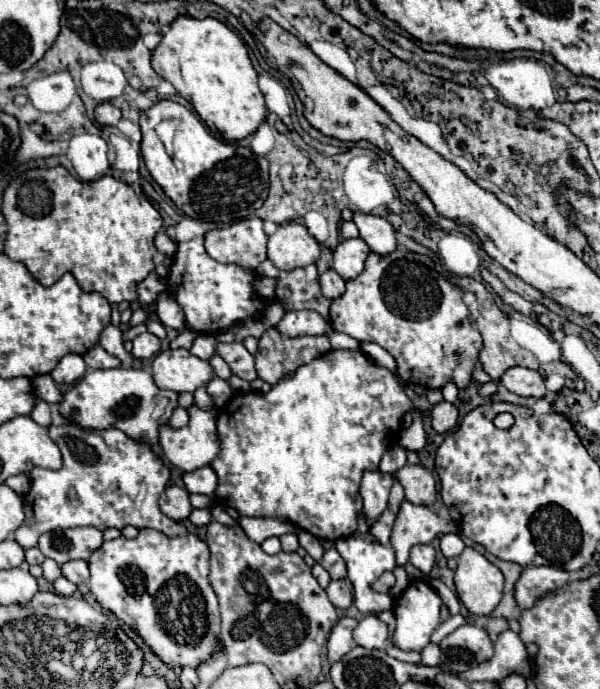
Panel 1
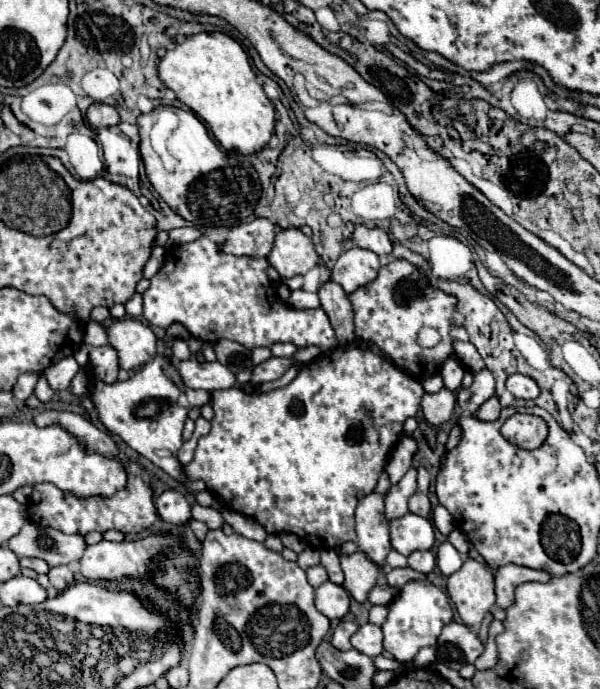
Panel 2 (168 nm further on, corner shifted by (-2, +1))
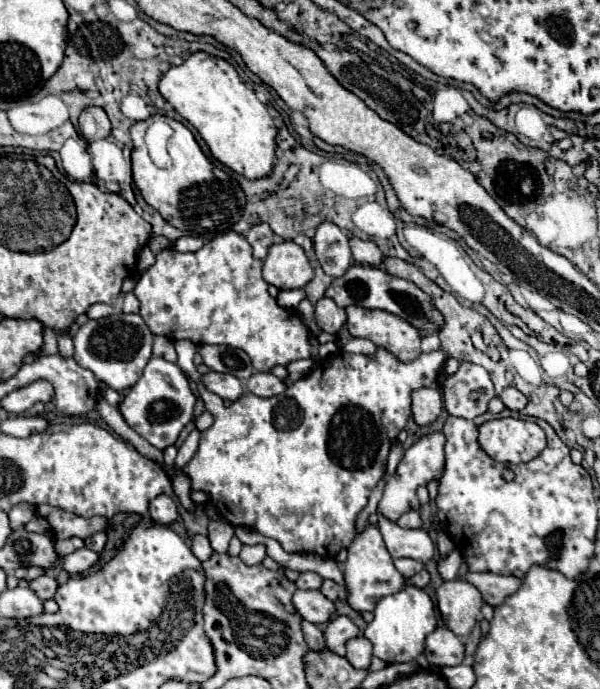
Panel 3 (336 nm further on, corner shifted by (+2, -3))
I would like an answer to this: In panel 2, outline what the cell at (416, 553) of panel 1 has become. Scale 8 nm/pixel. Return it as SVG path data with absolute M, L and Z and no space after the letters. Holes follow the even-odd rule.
M414 551L408 557L408 567L414 571L420 571L424 575L428 575L436 565L436 557L432 551Z

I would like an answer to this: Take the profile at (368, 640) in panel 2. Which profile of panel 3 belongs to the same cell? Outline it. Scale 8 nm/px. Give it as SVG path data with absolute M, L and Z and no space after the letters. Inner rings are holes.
M362 635L356 639L348 641L348 651L346 651L346 659L354 669L368 669L370 667L370 657L372 657L372 643L368 643L368 639L364 639Z

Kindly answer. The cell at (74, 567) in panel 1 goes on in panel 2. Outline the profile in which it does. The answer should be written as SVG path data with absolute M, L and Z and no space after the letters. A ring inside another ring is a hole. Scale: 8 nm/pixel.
M66 565L52 567L50 573L48 573L48 577L50 577L50 583L52 583L58 591L62 591L62 589L66 589L68 585L74 583L74 573L72 573L70 567L66 567Z

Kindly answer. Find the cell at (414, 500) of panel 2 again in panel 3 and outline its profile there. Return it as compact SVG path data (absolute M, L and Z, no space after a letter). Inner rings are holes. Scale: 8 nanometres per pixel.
M408 511L408 513L404 513L396 523L398 523L400 527L404 527L404 529L418 529L418 527L422 525L418 511Z

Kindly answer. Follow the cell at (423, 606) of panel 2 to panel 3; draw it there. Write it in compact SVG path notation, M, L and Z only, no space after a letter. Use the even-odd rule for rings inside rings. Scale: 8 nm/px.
M404 587L394 595L382 597L374 609L374 619L364 629L364 637L374 645L374 655L390 663L414 661L424 651L424 639L436 629L432 599L418 587Z

